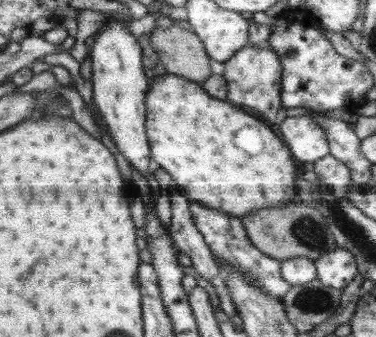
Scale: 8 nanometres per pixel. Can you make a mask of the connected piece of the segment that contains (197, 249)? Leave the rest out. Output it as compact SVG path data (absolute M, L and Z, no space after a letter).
M171 181L167 190L171 201L171 224L169 233L176 247L182 253L190 257L192 267L206 281L220 274L220 269L211 254L207 242L203 240L203 234L196 229L191 213L191 201L183 196L179 187Z

